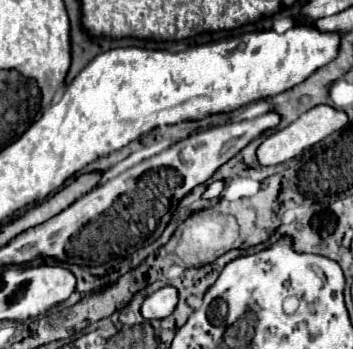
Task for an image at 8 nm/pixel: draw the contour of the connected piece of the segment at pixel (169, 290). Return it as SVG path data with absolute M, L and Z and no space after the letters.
M165 286L165 288L159 288L155 294L151 294L143 306L141 306L141 314L147 318L147 320L161 320L161 318L167 318L173 314L175 306L179 302L179 296L177 296L177 288L173 286Z

